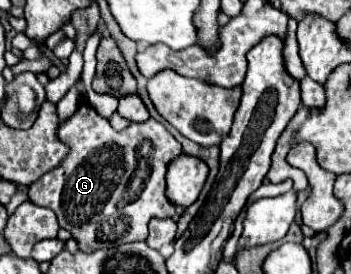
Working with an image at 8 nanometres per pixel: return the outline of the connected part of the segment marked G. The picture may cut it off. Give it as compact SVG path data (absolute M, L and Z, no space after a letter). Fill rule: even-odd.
M82 101L78 109L60 125L60 139L70 145L68 157L54 171L42 175L28 189L28 197L34 205L48 207L56 213L60 227L68 229L82 251L112 249L122 243L144 241L148 235L148 223L152 217L174 217L176 205L166 199L166 167L172 159L182 155L182 145L164 129L156 119L146 123L128 123L122 131L112 131L110 121L102 117L90 103Z

